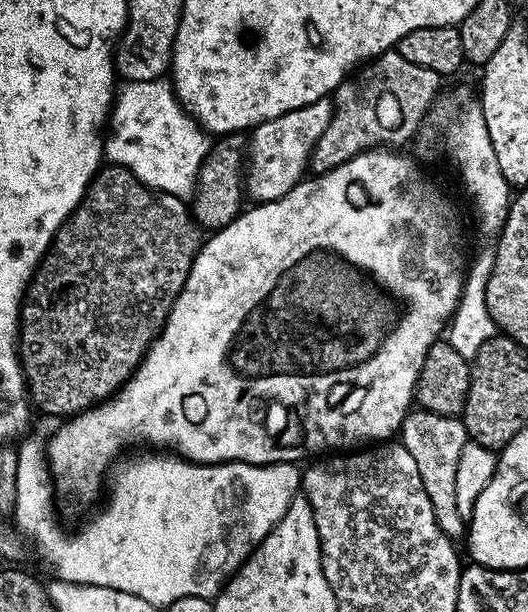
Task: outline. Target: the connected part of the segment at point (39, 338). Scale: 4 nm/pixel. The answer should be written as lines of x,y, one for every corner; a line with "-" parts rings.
116,165
102,166
101,170
89,182
89,188
81,199
81,203
67,217
67,221
55,233
49,252
41,258
41,263
33,272
33,280
25,288
25,298
21,300
21,326
17,333
17,356
21,359
21,372
25,375
25,385
34,408
37,407
45,415
61,415
72,417
104,403
127,382
137,371
137,366
145,359
145,354
157,336
160,335
169,319
169,311
179,293
184,289
191,265
195,261
203,242
202,228
197,226
191,214
191,207
186,200
175,197
171,193
155,191
143,181
139,181
125,167

